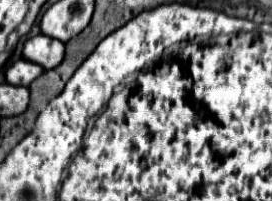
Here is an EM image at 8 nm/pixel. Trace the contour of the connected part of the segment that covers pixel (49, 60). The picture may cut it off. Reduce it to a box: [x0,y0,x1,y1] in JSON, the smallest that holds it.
[23,35,65,69]

